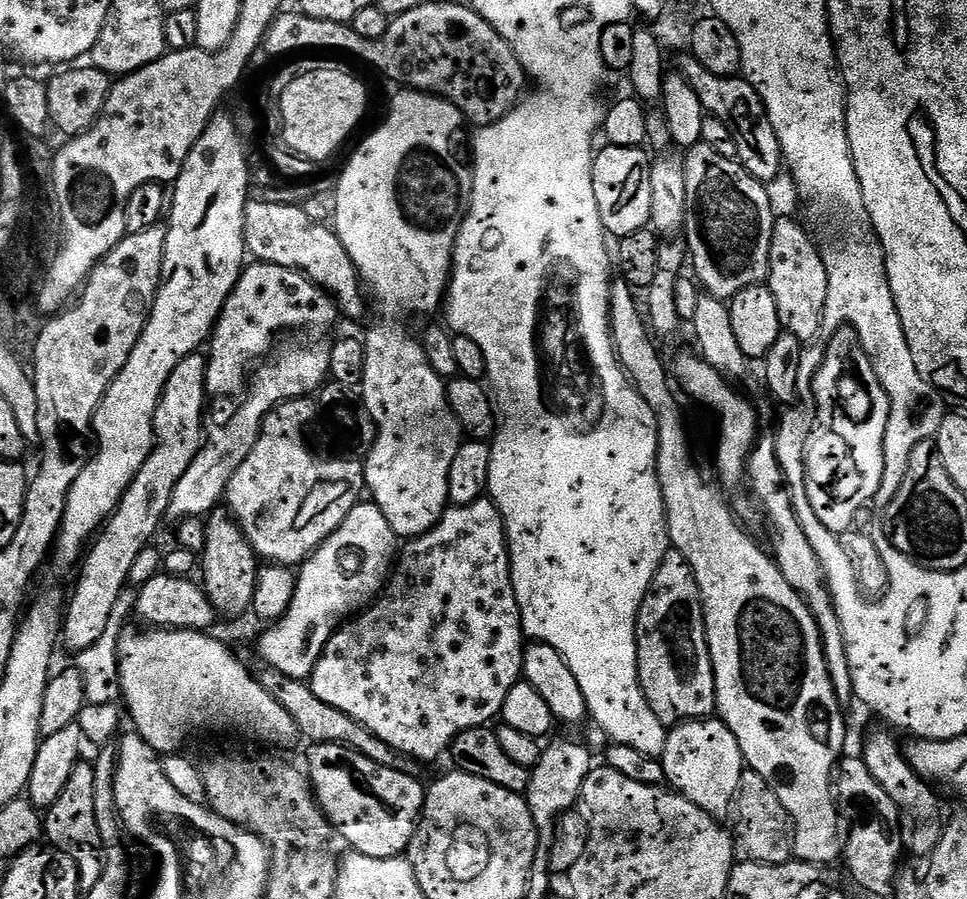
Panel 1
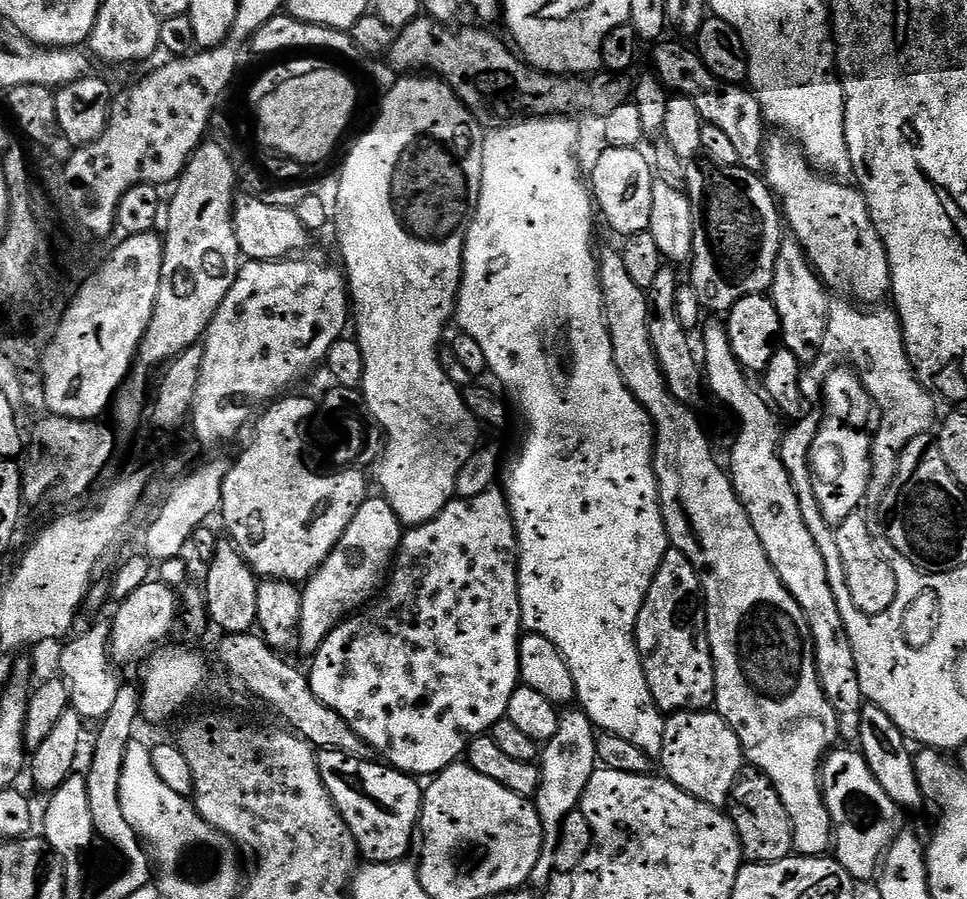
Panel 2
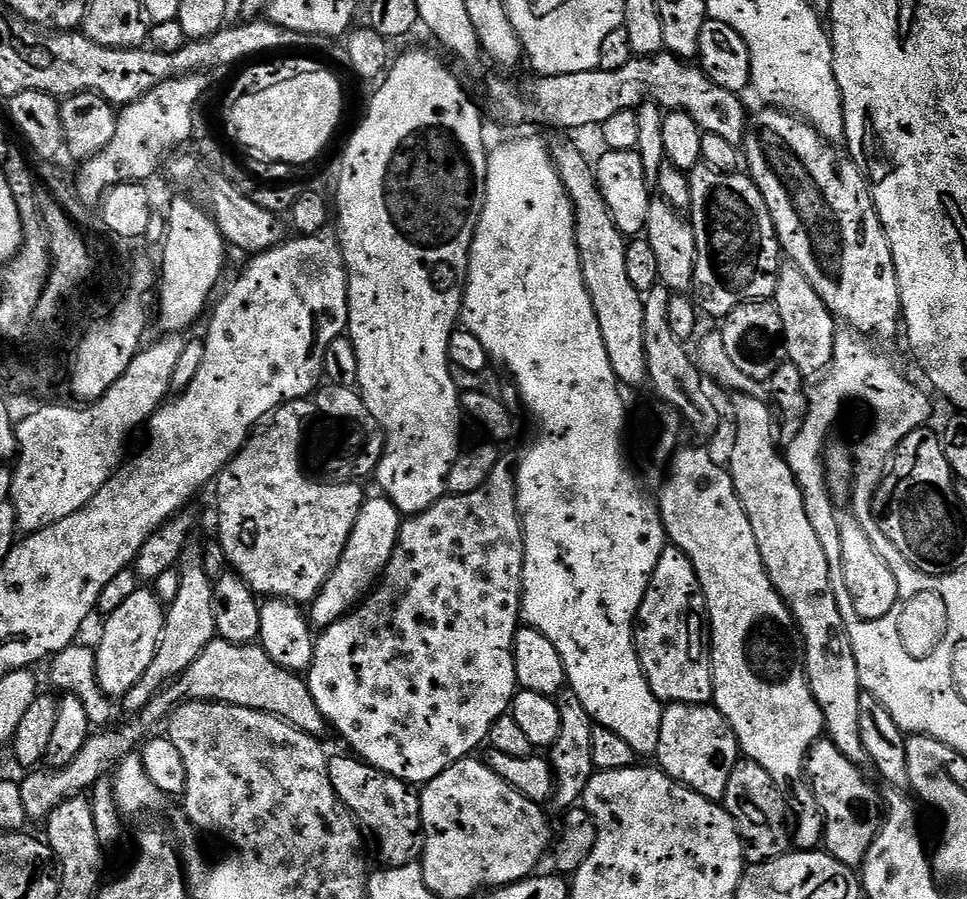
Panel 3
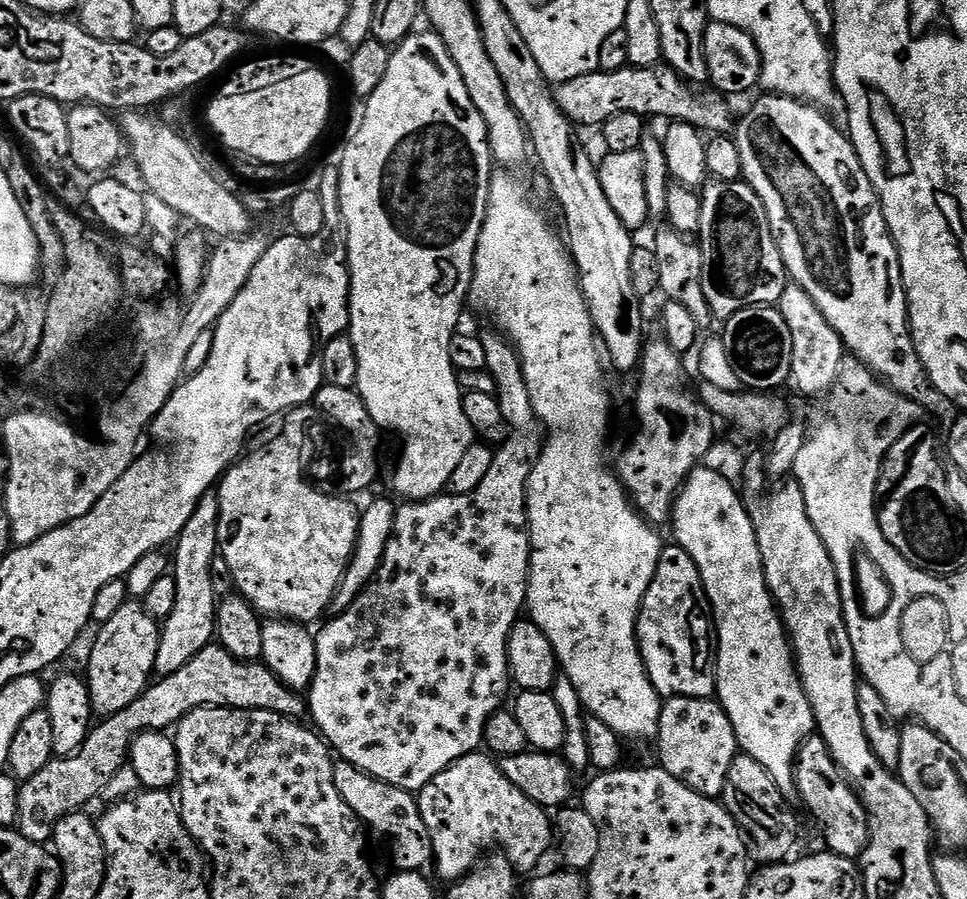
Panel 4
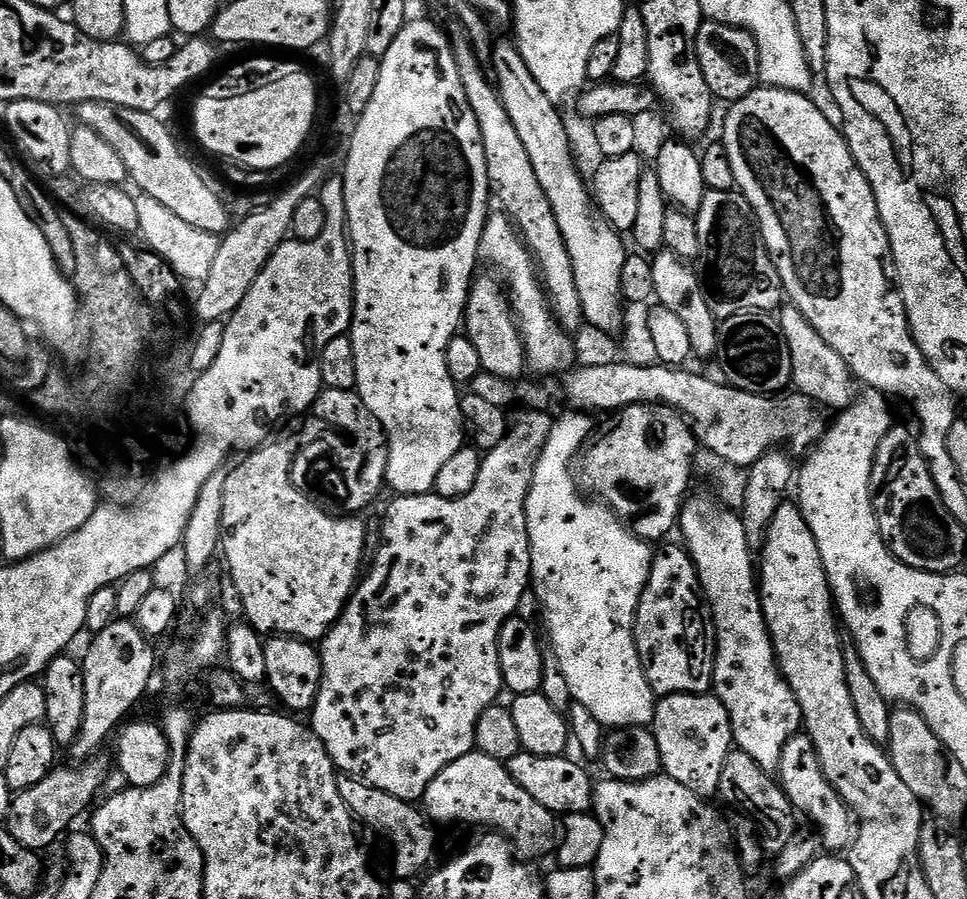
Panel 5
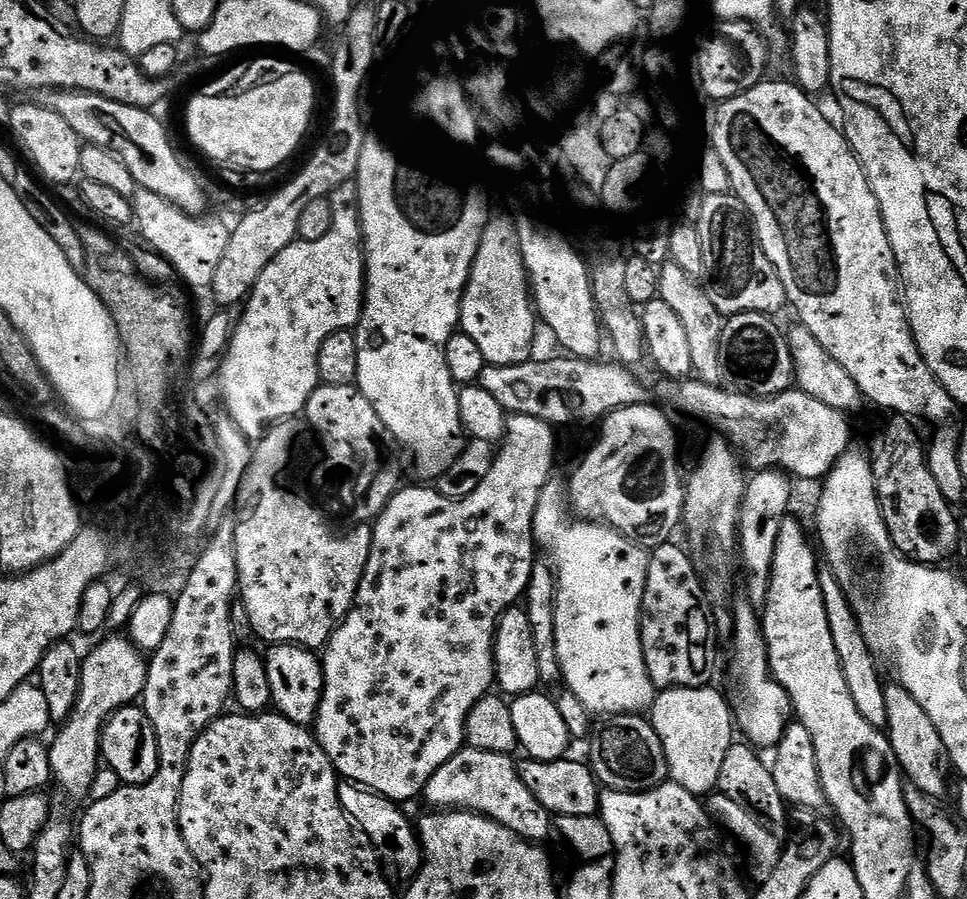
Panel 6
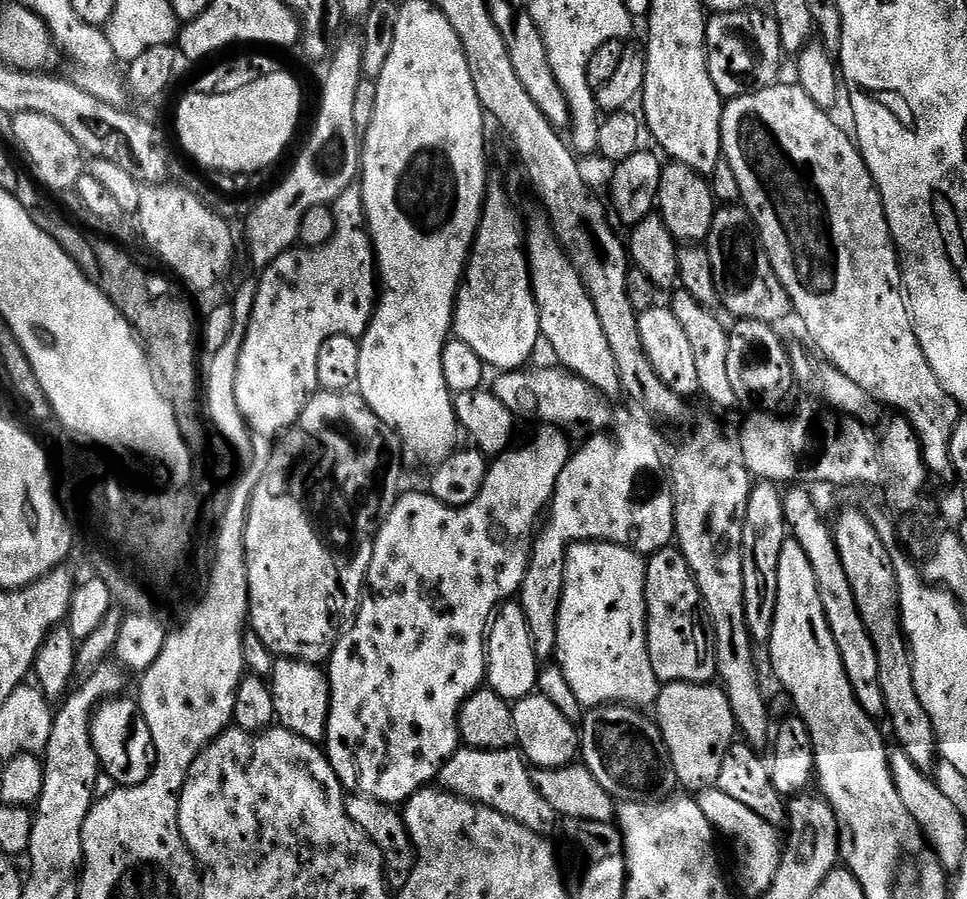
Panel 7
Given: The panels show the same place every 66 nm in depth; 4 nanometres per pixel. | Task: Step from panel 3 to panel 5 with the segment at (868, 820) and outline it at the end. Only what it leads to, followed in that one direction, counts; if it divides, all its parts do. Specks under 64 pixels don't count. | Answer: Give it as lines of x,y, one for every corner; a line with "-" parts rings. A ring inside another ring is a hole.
807,734
794,735
786,742
778,769
778,783
793,809
800,814
805,812
816,823
815,831
829,853
844,854
851,849
860,833
860,822
824,777
816,747

